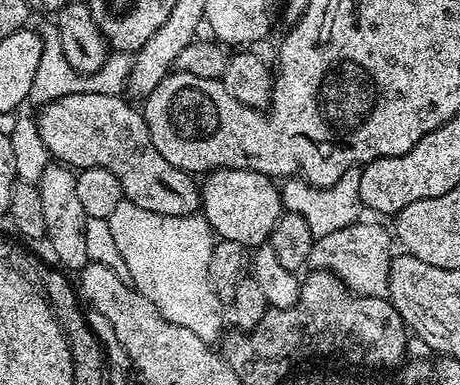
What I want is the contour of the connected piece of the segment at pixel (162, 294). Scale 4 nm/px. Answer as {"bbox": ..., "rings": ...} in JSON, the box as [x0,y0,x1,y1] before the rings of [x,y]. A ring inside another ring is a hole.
{"bbox":[110,198,224,344],"rings":[[[126,198],[111,213],[110,228],[118,251],[128,265],[129,282],[139,291],[172,325],[180,325],[196,333],[200,341],[217,344],[223,334],[222,311],[224,305],[208,281],[208,261],[216,242],[213,229],[205,215],[195,213],[168,217],[164,213],[148,213]]]}

